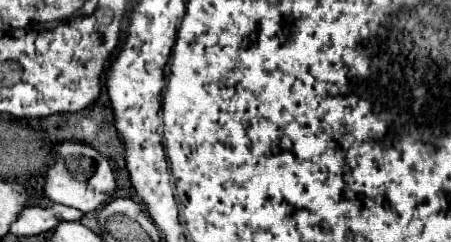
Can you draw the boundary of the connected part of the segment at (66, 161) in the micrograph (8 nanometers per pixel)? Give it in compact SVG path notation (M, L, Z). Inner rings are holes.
M60 142L52 148L54 164L48 168L44 178L44 196L56 204L76 208L80 212L94 212L104 206L116 188L114 174L108 160L88 144L82 142Z

